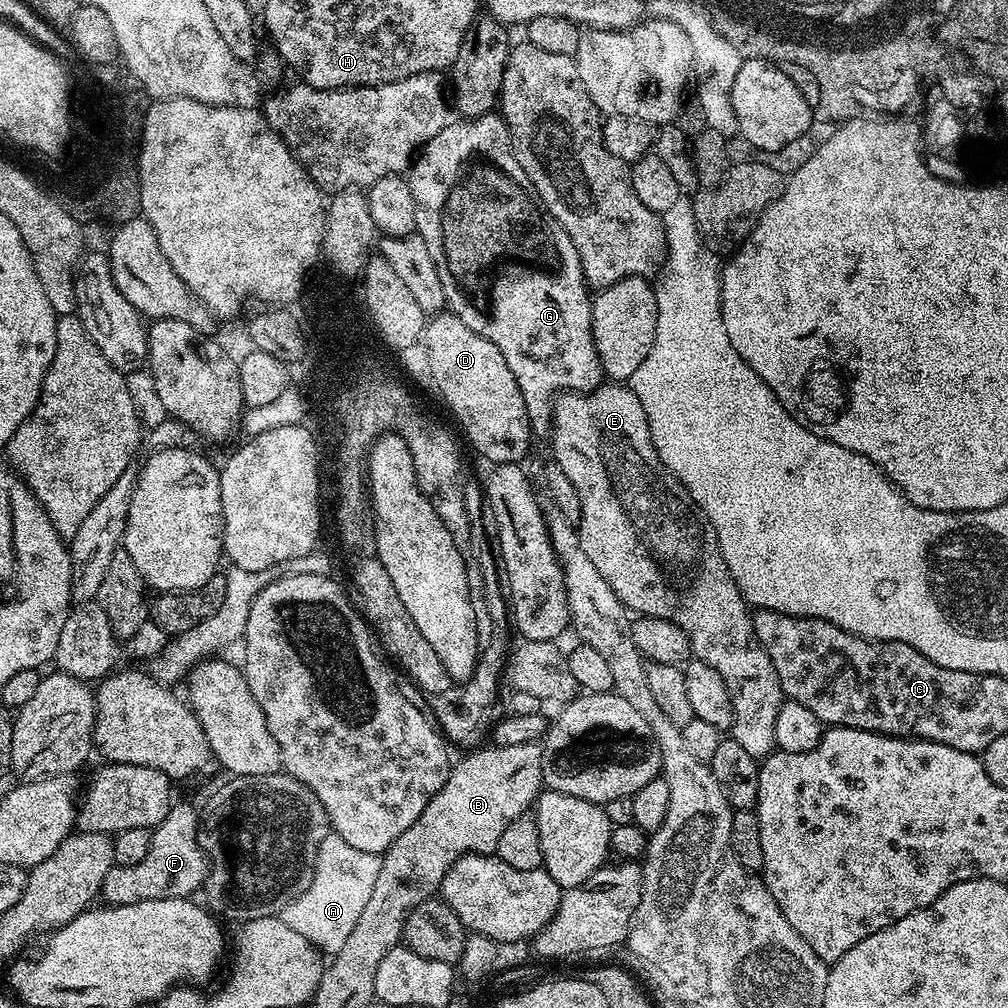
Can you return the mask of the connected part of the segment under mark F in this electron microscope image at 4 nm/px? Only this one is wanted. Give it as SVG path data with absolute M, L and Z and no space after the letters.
M177 801L166 818L151 831L150 852L132 867L113 866L106 874L102 889L105 905L136 905L138 902L187 899L206 878L208 864L200 839L200 814L188 804Z

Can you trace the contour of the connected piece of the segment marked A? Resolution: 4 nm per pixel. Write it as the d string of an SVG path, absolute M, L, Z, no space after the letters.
M330 832L319 844L312 869L311 882L299 898L283 909L280 917L286 926L297 931L319 951L335 954L346 939L350 938L350 933L374 890L375 879L381 870L381 855L357 850L340 835Z

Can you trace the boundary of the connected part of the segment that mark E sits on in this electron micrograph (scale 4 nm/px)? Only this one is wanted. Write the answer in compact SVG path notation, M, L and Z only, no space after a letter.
M620 382L601 383L595 392L562 392L552 405L551 440L552 452L556 455L553 456L554 462L562 470L562 474L566 474L566 478L570 478L570 483L573 484L574 490L578 490L578 498L582 502L582 518L578 531L582 550L586 550L586 558L590 558L590 562L594 562L598 574L602 574L602 578L606 578L610 590L614 590L614 594L624 603L624 607L628 609L629 613L666 618L674 621L682 629L692 647L692 656L714 666L714 670L718 670L718 674L722 674L722 682L726 682L726 690L730 690L730 698L734 706L734 722L730 729L731 739L736 740L738 746L742 746L742 750L746 750L746 754L751 756L763 758L772 755L776 748L774 722L778 722L778 710L786 699L780 688L778 674L774 670L774 662L770 662L770 654L766 654L762 642L758 642L758 638L754 634L750 605L744 599L739 586L734 582L734 578L726 566L726 558L722 558L722 550L714 526L706 518L706 514L697 509L694 498L690 498L688 491L680 485L678 477L662 462L652 441L646 410L642 410L642 402L638 402L631 387Z

